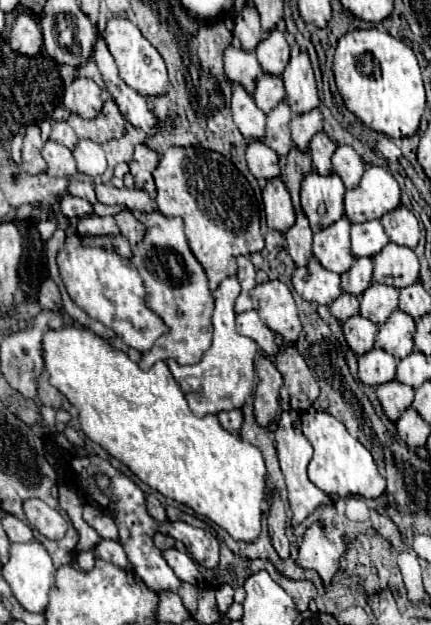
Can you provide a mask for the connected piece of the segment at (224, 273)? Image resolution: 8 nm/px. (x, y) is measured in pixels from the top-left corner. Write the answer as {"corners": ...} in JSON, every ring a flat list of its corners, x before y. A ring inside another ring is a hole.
{"corners":[[169,147,153,173,157,209,167,217,183,217,189,247,209,277,209,289,237,275,235,259,263,249,259,203,245,175,221,153,203,147],[201,167,209,167,205,173]]}

